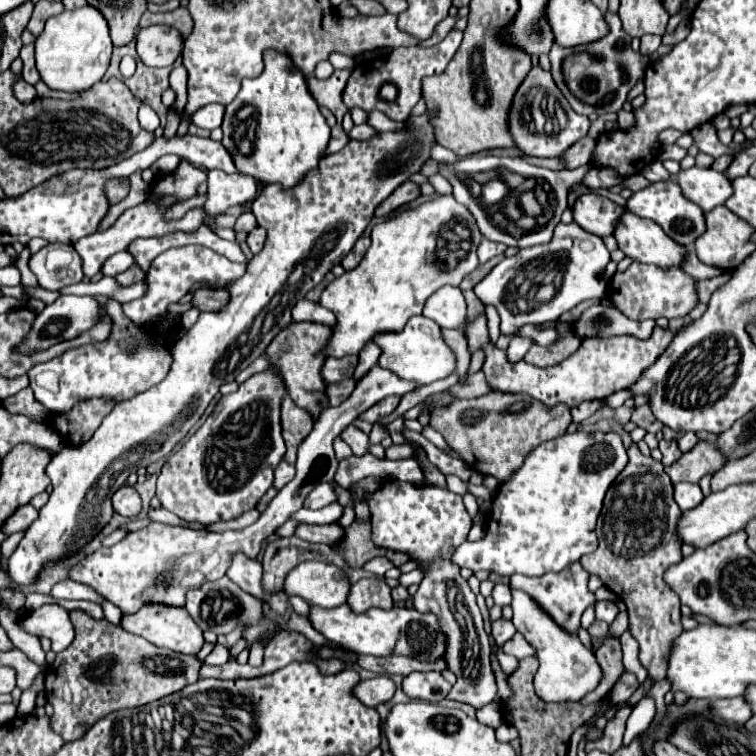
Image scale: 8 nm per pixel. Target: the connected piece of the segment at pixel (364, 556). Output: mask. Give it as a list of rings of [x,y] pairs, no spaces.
[[[355,521],[353,525],[349,525],[345,529],[343,541],[339,543],[339,547],[335,547],[335,553],[343,555],[345,561],[351,567],[361,567],[361,565],[365,565],[369,559],[373,559],[377,555],[389,557],[395,563],[395,567],[399,567],[399,565],[403,565],[403,563],[407,563],[411,559],[411,555],[407,555],[407,553],[377,547],[371,541],[371,523],[369,521],[365,521],[365,523]]]

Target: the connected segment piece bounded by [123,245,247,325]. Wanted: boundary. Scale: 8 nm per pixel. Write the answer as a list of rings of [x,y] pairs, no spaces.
[[[179,247],[179,249],[169,249],[165,253],[161,253],[155,261],[153,267],[149,269],[147,275],[147,283],[149,283],[149,293],[137,301],[125,303],[123,311],[125,315],[129,315],[129,319],[133,319],[133,323],[137,325],[145,325],[149,319],[163,315],[167,311],[169,303],[177,303],[185,293],[189,293],[197,283],[205,283],[209,289],[225,289],[225,285],[237,277],[241,277],[245,273],[247,265],[245,263],[235,263],[229,261],[227,257],[209,251],[205,247]]]

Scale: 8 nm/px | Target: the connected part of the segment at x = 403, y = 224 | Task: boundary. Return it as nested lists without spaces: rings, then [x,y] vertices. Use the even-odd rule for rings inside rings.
[[[443,195],[435,201],[427,201],[417,209],[403,211],[371,231],[371,247],[363,261],[353,269],[345,271],[341,277],[331,281],[321,293],[319,305],[333,311],[337,325],[333,325],[333,335],[325,347],[325,357],[345,357],[357,355],[369,341],[379,333],[399,333],[413,315],[421,315],[425,301],[443,285],[459,287],[465,275],[469,275],[477,265],[477,245],[481,243],[481,233],[469,209],[453,199],[453,195]],[[459,223],[467,229],[467,239],[457,239],[457,247],[469,247],[467,255],[457,263],[449,263],[445,269],[437,263],[437,247],[441,247],[443,229],[457,229]]]

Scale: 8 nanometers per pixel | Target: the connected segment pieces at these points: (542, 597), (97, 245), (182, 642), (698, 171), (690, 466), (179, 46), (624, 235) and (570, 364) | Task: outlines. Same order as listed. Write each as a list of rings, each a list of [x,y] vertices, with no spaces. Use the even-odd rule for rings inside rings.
[[[579,561],[565,567],[565,571],[547,573],[541,577],[511,575],[511,587],[521,587],[521,591],[529,591],[529,595],[533,595],[533,599],[537,599],[537,603],[541,603],[541,607],[545,607],[545,611],[549,611],[549,615],[553,615],[553,619],[557,619],[557,623],[565,627],[565,631],[575,631],[575,633],[581,627],[579,619],[583,611],[587,609],[587,605],[595,603],[595,595],[589,593],[587,581],[589,581],[589,573],[581,567]]]
[[[145,201],[137,207],[131,207],[131,209],[125,209],[121,213],[121,217],[115,221],[115,225],[111,225],[107,231],[97,231],[93,235],[87,235],[85,239],[79,239],[75,243],[75,249],[79,253],[79,257],[83,259],[83,273],[87,277],[93,277],[101,271],[101,265],[105,263],[105,259],[109,259],[113,253],[119,253],[119,251],[125,251],[129,247],[129,243],[137,237],[161,237],[161,235],[167,235],[169,231],[195,231],[197,227],[203,225],[203,209],[191,209],[181,221],[171,221],[167,223],[163,219],[165,215],[165,207],[157,207],[155,201]]]
[[[145,605],[145,607],[141,607],[141,611],[137,611],[137,615],[125,615],[121,625],[125,631],[129,631],[133,635],[141,635],[149,643],[177,651],[177,653],[197,655],[205,643],[203,631],[197,627],[197,623],[191,619],[191,615],[179,607],[149,607],[149,605]]]
[[[691,167],[679,171],[677,183],[687,195],[687,199],[695,201],[703,211],[725,205],[725,201],[733,195],[731,181],[723,173],[717,173],[713,169]]]
[[[699,441],[689,453],[683,453],[683,457],[677,463],[665,467],[665,471],[673,479],[673,483],[681,483],[681,481],[699,483],[703,475],[717,473],[725,463],[727,463],[727,455],[721,453],[715,443]]]
[[[153,25],[137,35],[139,59],[149,67],[169,67],[183,51],[183,37],[175,27]]]
[[[623,211],[617,219],[613,237],[617,239],[619,249],[639,263],[653,263],[657,267],[673,267],[685,257],[685,247],[673,243],[657,223]]]
[[[481,315],[475,323],[465,325],[463,333],[467,335],[469,351],[473,353],[475,349],[485,349],[485,363],[483,371],[489,379],[489,383],[503,391],[503,393],[525,393],[531,395],[545,405],[553,403],[565,403],[569,407],[575,407],[581,401],[591,401],[591,399],[605,399],[621,389],[631,387],[633,383],[639,381],[645,369],[649,369],[669,347],[673,341],[673,331],[655,327],[653,335],[649,341],[639,341],[639,339],[629,339],[629,337],[617,337],[617,339],[589,339],[581,343],[579,351],[565,359],[559,365],[553,367],[535,367],[525,361],[519,363],[509,363],[507,353],[491,345],[489,335],[487,335],[487,319]]]

